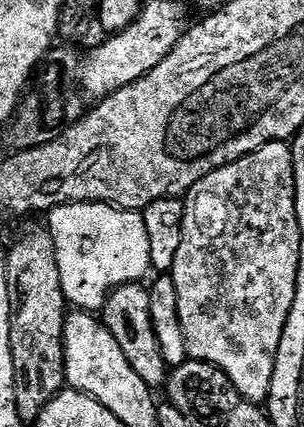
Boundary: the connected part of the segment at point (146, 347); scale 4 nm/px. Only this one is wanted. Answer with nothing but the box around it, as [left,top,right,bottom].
[102,283,170,391]

